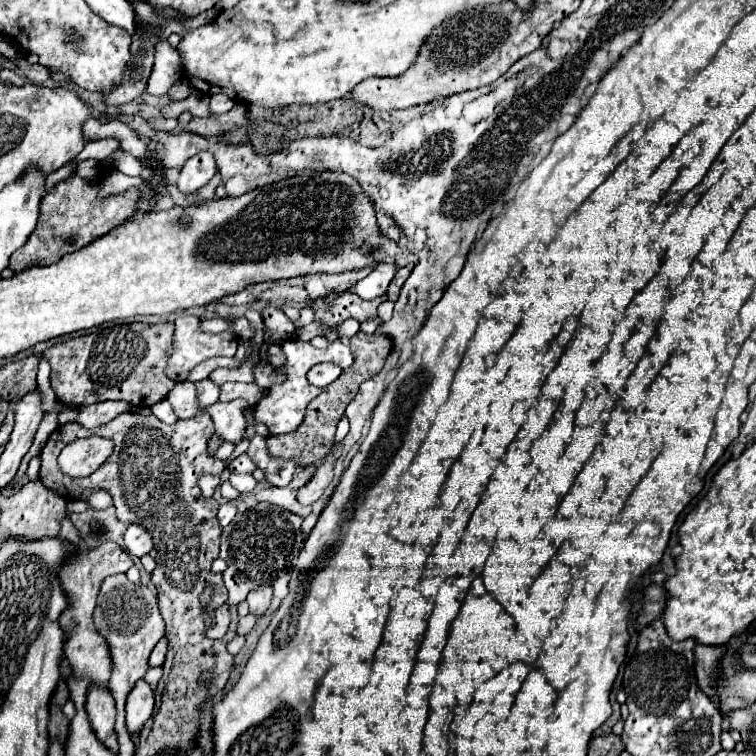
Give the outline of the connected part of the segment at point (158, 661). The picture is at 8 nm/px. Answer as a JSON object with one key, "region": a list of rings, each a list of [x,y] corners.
{"region":[[[163,636],[163,640],[161,642],[157,642],[157,646],[153,648],[153,652],[151,652],[151,656],[149,656],[149,666],[161,666],[163,662],[165,662],[165,654],[167,654],[167,644],[169,640],[167,640],[167,636]]]}

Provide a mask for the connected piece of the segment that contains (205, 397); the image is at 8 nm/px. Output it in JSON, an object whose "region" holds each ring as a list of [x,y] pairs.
{"region":[[[205,378],[205,380],[197,382],[195,386],[197,386],[197,396],[199,396],[199,400],[201,400],[203,406],[217,402],[217,398],[219,398],[219,386],[211,378]]]}

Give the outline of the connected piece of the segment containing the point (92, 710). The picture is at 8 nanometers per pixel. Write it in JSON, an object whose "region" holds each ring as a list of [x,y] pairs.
{"region":[[[89,686],[85,712],[89,714],[89,722],[93,726],[93,732],[97,734],[97,740],[113,750],[113,754],[119,752],[117,738],[115,738],[115,700],[109,692],[109,688],[101,686]]]}

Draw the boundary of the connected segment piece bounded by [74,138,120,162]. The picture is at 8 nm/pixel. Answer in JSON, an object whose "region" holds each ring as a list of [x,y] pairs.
{"region":[[[105,138],[99,141],[88,143],[83,151],[75,158],[75,162],[80,162],[86,159],[95,159],[97,161],[108,157],[112,152],[120,148],[119,141],[115,138]]]}

